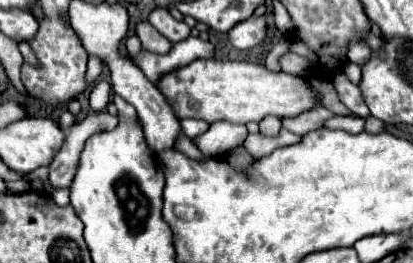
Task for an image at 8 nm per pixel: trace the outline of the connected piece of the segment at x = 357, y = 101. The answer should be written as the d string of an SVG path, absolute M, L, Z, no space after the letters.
M337 73L337 75L333 77L333 85L335 85L337 93L339 93L339 99L341 99L355 115L359 115L359 117L367 117L367 115L369 115L369 109L367 109L367 103L365 103L365 99L363 99L363 95L361 95L361 89L359 89L357 85L353 85L343 73Z

